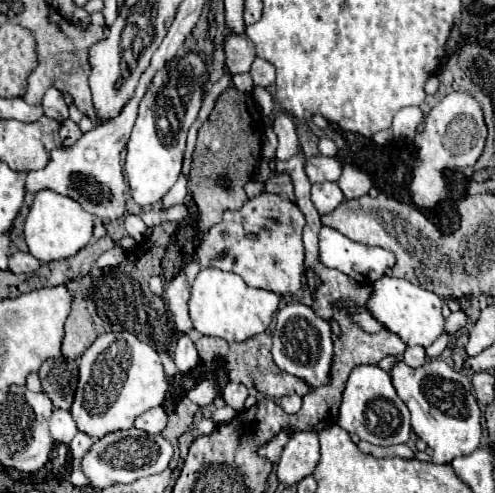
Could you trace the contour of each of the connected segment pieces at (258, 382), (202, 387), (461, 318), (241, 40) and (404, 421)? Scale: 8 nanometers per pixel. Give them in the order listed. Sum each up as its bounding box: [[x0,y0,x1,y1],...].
[[195,331,311,399],[187,381,217,407],[445,311,467,335],[225,33,257,75],[337,365,411,445]]

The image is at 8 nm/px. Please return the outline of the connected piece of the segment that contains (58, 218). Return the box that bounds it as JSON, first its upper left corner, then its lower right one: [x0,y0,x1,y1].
[25,189,93,263]

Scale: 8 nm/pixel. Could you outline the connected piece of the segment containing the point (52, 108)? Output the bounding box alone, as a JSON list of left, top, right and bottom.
[43,89,69,121]

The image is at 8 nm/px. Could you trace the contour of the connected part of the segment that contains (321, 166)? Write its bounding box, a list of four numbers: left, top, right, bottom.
[305,155,341,183]

